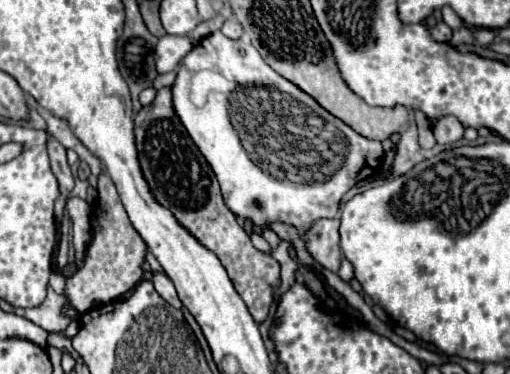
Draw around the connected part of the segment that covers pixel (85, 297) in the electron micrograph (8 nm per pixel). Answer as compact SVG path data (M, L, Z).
M106 173L98 177L98 203L94 207L92 229L94 229L94 237L86 249L86 261L76 271L76 275L66 279L66 287L64 287L64 297L70 301L70 305L74 305L80 311L80 315L84 315L94 301L108 303L118 299L142 279L146 243L132 227L120 203L116 187Z

